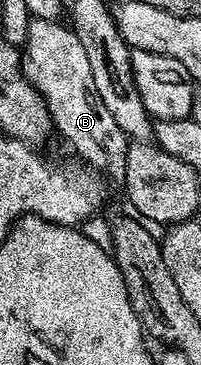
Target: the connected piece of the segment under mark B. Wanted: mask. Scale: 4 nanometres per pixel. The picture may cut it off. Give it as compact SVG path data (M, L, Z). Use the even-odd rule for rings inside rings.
M37 18L28 22L20 71L45 101L54 130L61 133L82 158L80 160L104 178L109 177L115 185L121 185L129 140L97 93L93 69L80 38L66 24L61 24L56 20Z

